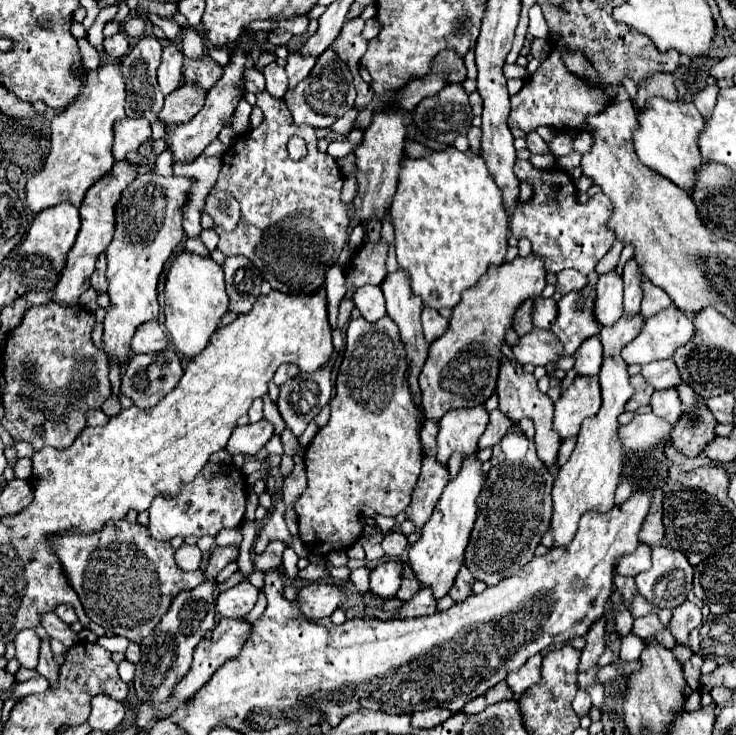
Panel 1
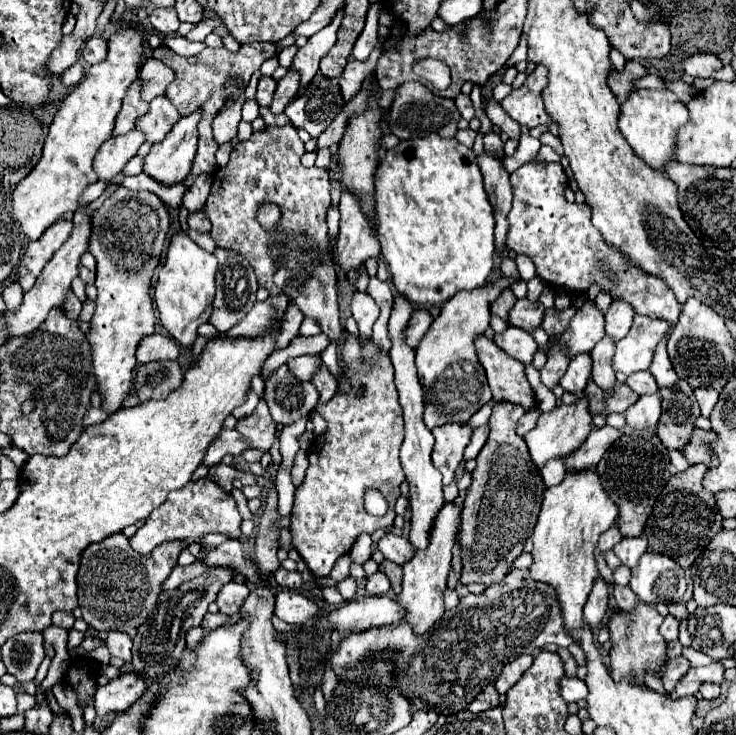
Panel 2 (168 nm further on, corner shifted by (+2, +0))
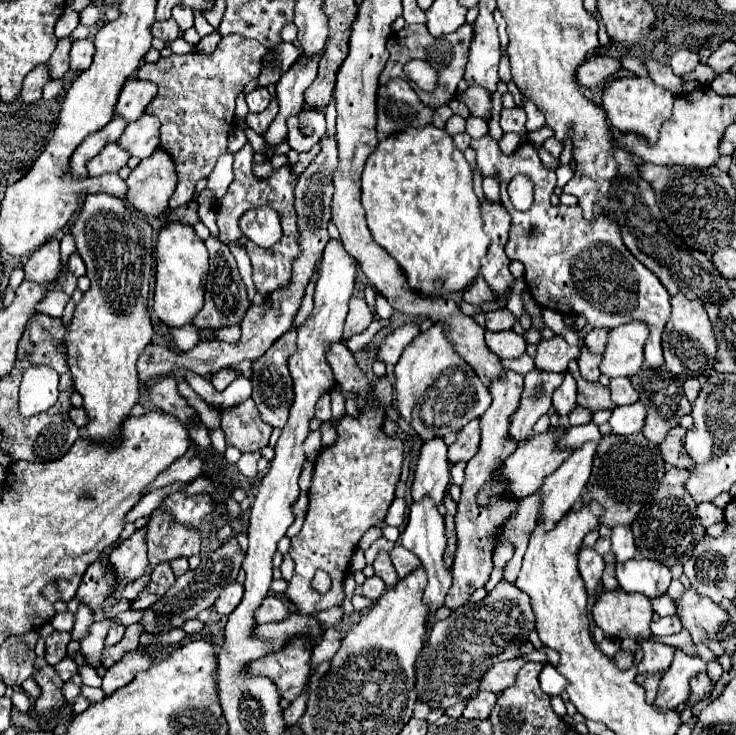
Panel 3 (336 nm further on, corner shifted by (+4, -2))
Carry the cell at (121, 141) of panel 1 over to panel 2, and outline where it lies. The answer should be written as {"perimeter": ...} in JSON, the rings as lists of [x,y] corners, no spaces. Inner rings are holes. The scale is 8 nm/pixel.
{"perimeter":[[[134,128],[130,134],[112,136],[98,148],[98,154],[94,158],[94,170],[100,180],[114,180],[118,172],[126,166],[126,162],[138,154],[138,148],[144,144],[146,136]]]}

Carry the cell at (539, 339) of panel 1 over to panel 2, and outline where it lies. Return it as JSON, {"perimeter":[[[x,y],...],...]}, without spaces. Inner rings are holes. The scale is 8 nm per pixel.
{"perimeter":[[[508,326],[506,332],[502,334],[496,334],[494,336],[494,342],[512,358],[520,360],[522,364],[530,364],[534,354],[538,352],[538,344],[536,340],[532,338],[530,332],[522,330],[522,328],[514,328],[514,326]]]}

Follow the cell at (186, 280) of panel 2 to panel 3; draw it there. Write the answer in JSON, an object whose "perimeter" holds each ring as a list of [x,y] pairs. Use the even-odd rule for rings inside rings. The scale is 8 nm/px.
{"perimeter":[[[170,222],[166,224],[156,242],[156,288],[154,288],[154,312],[166,326],[186,326],[204,304],[204,284],[208,276],[208,250],[204,242],[194,234],[190,224]]]}

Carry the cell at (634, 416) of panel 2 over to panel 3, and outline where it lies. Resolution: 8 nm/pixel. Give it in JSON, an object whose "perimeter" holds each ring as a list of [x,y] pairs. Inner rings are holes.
{"perimeter":[[[636,402],[632,406],[618,406],[612,410],[612,416],[608,420],[614,434],[628,436],[642,430],[646,418],[646,408],[642,402]]]}

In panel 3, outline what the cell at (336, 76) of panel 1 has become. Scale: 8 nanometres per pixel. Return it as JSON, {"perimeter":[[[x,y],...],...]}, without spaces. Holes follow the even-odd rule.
{"perimeter":[[[302,110],[300,114],[288,118],[288,144],[296,152],[308,152],[320,136],[326,132],[326,120],[322,112]]]}

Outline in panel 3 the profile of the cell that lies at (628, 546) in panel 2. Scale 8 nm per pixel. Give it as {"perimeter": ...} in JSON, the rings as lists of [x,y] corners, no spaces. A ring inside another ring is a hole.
{"perimeter":[[[624,526],[612,528],[612,552],[618,562],[626,562],[626,560],[634,558],[636,546],[634,546],[634,536],[628,528],[624,528]]]}

